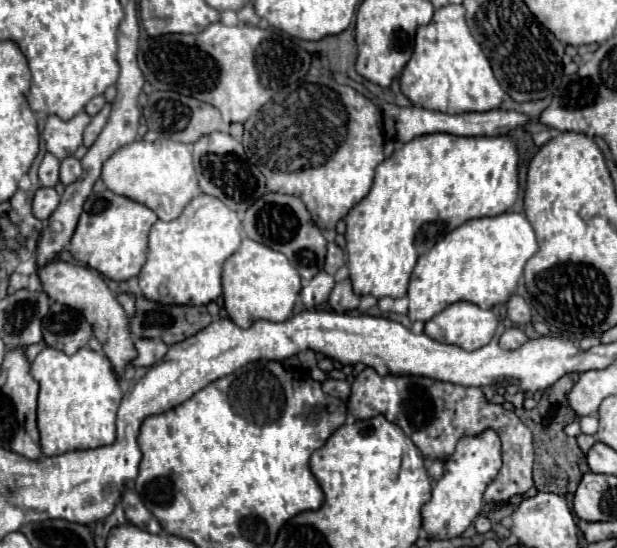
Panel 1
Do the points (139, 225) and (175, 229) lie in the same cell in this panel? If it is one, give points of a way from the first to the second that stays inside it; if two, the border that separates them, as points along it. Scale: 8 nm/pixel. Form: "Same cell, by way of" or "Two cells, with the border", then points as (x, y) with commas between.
Two cells, with the border (138, 277), (140, 270), (142, 270), (147, 260), (150, 228), (159, 219)

